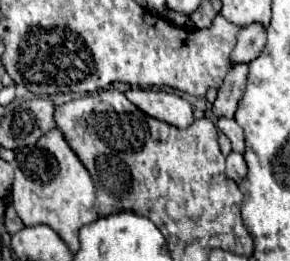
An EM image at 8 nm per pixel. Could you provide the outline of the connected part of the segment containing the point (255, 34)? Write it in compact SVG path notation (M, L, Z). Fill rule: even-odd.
M251 23L241 29L237 37L237 47L233 51L233 63L249 63L253 61L265 47L267 33L261 23Z

